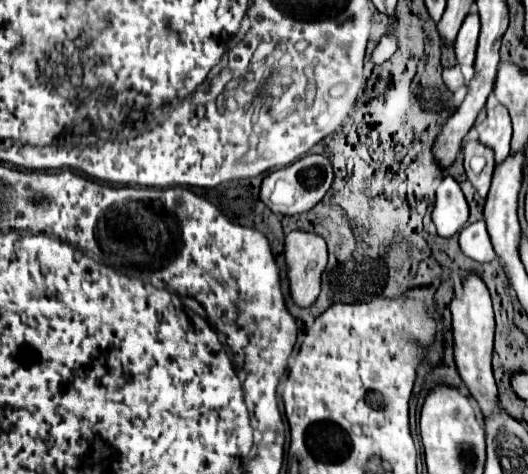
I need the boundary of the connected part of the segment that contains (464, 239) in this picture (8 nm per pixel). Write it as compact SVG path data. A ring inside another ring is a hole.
M482 220L468 224L460 232L460 248L474 262L492 262L496 258L496 252L492 248L486 224Z

